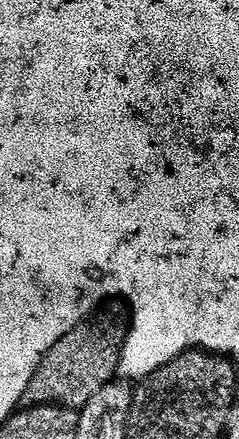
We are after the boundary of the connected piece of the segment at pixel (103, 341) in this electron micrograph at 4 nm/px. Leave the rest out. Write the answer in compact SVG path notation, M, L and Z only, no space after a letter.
M94 314L66 332L55 346L40 357L37 369L28 377L25 386L26 405L64 404L67 408L82 409L103 386L114 383L121 367L121 351L127 328L109 316Z

